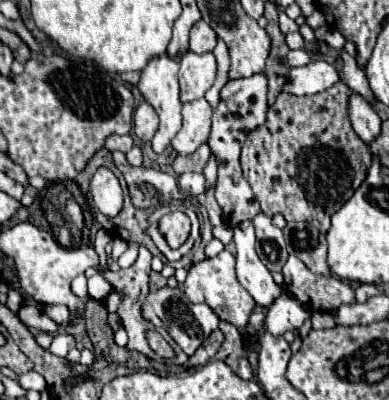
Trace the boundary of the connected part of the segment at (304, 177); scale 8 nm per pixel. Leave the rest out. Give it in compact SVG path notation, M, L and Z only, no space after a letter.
M343 81L313 97L295 97L289 93L279 93L275 103L267 109L265 123L249 131L241 149L241 167L243 177L247 179L255 197L261 203L263 213L267 213L269 217L281 213L287 221L313 223L319 231L325 233L331 225L331 215L339 211L345 201L355 193L353 181L363 181L367 177L373 155L351 129L351 121L347 117L349 95L351 89Z

